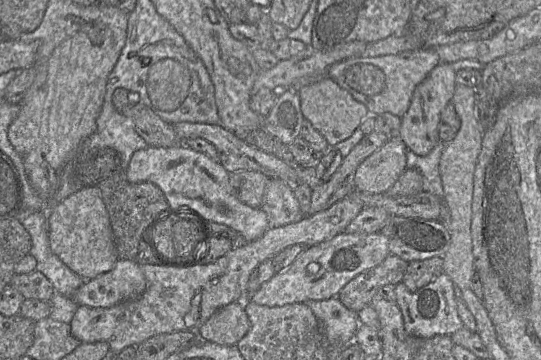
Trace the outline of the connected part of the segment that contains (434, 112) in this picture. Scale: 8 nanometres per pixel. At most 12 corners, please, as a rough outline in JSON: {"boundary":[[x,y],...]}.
{"boundary":[[440,63],[415,88],[399,137],[426,156],[439,142],[441,113],[456,88]]}

